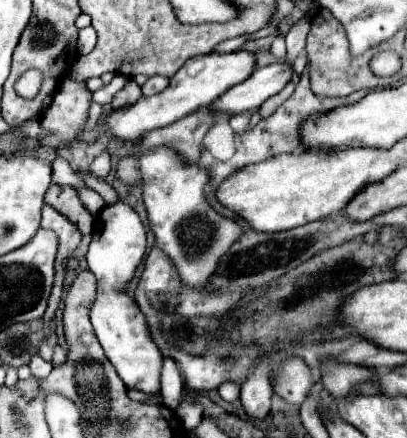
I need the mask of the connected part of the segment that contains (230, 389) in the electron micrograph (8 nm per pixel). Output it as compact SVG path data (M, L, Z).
M222 383L220 387L218 387L218 393L220 393L220 397L224 399L224 401L236 401L238 399L238 393L240 393L240 385L236 385L236 383Z

